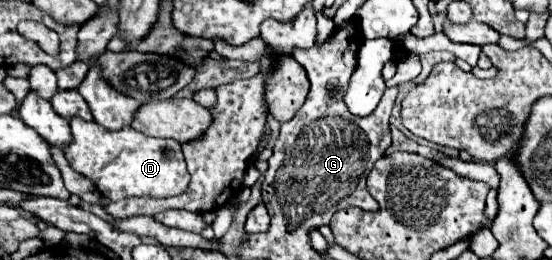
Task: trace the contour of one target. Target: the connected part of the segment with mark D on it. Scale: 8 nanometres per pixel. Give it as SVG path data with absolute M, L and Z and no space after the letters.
M80 117L70 121L70 129L74 137L66 149L70 167L88 177L110 201L120 201L126 197L174 197L184 193L190 183L182 147L178 147L178 143L172 139L146 137L132 127L124 127L122 131L108 131L98 123L86 123Z

